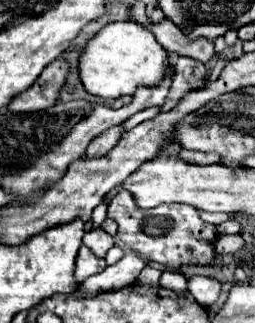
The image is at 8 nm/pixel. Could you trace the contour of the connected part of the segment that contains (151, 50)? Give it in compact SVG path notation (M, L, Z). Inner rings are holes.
M114 21L102 27L78 59L78 73L86 93L102 99L116 99L120 95L132 95L138 85L158 85L166 75L168 53L156 43L156 37L134 21Z

